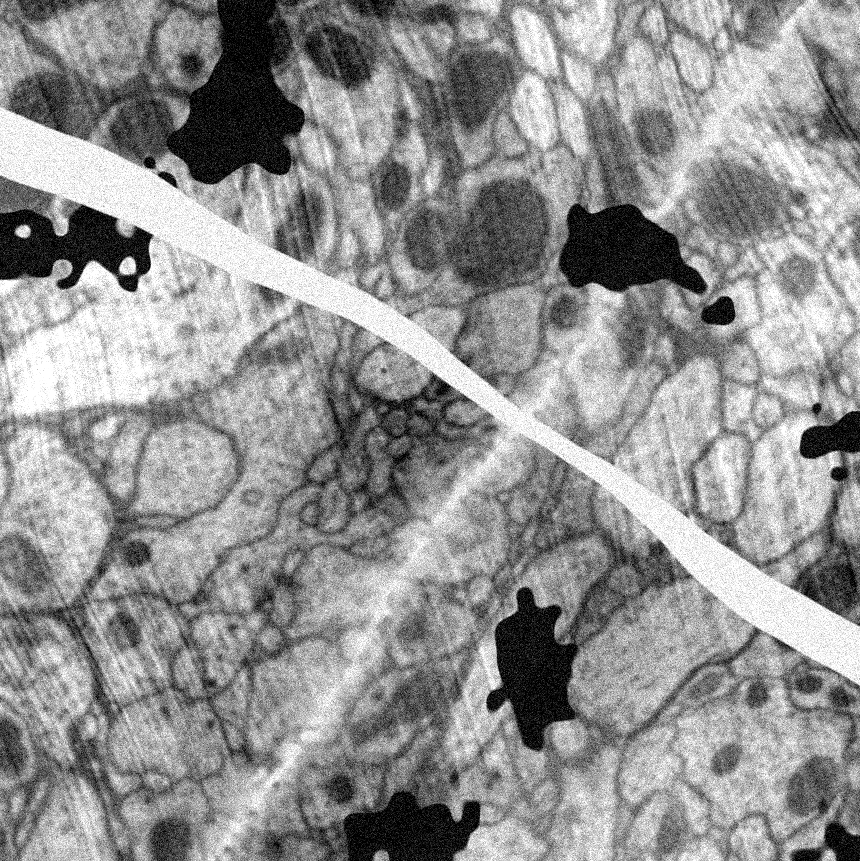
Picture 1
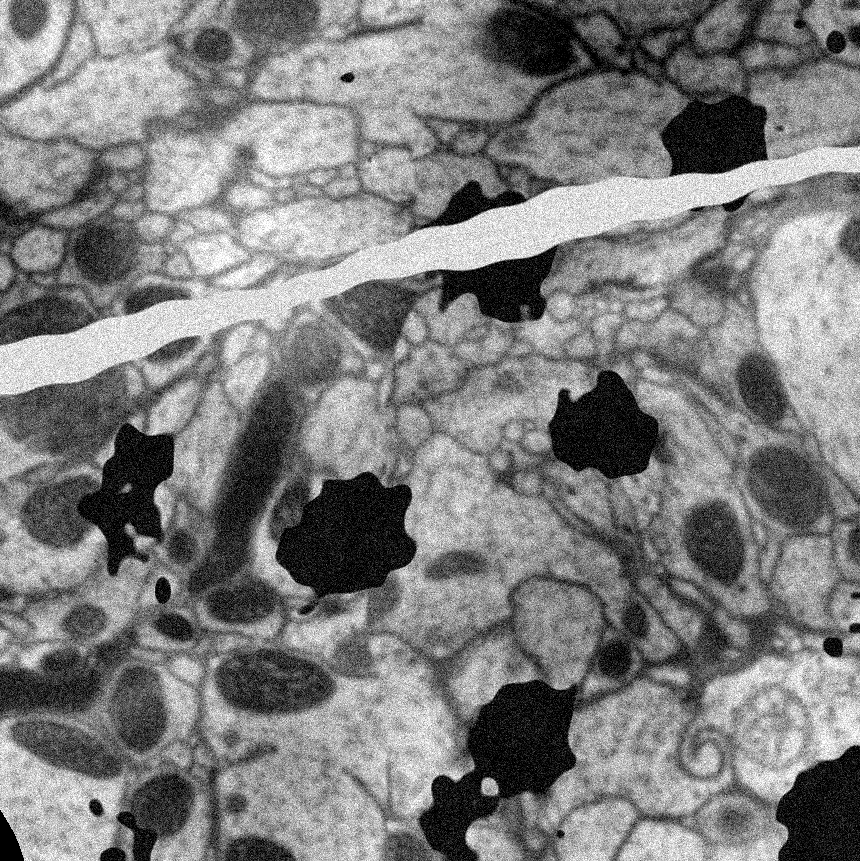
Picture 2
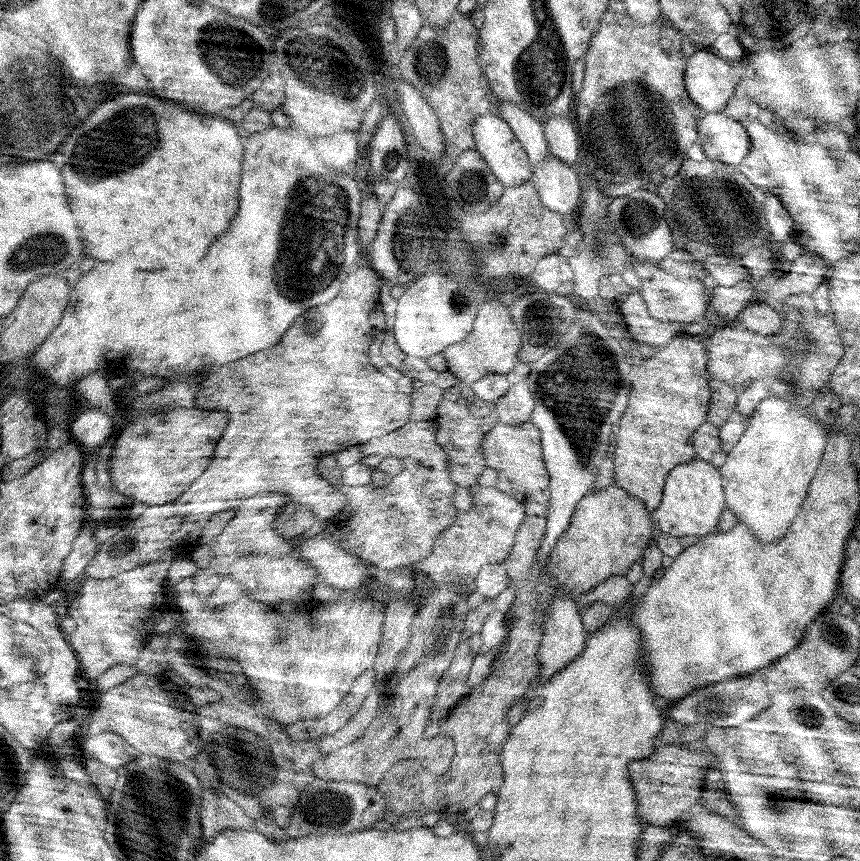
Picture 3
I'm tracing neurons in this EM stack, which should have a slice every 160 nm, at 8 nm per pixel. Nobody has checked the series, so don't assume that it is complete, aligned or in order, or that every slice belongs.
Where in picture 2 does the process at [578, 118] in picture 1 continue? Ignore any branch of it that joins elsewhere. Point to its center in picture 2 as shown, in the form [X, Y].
[168, 411]

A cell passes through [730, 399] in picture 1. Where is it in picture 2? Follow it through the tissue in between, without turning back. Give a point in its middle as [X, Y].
[346, 183]

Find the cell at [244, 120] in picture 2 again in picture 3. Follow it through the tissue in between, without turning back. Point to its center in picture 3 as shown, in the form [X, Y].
[765, 480]

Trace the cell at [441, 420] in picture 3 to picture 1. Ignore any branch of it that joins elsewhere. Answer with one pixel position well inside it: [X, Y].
[423, 470]

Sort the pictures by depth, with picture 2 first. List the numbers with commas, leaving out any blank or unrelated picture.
2, 3, 1

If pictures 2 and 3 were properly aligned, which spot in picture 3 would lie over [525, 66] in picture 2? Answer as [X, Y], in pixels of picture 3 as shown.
[705, 637]

